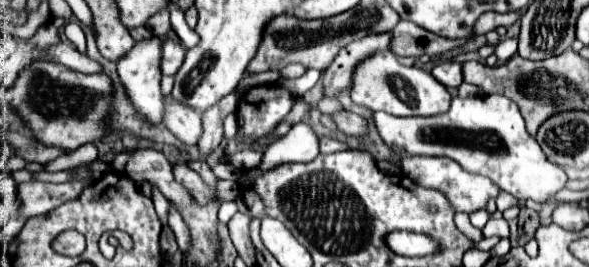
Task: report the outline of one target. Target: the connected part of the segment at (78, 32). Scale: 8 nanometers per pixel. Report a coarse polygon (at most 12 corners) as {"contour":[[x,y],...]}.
{"contour":[[67,23],[63,33],[85,53],[85,33],[77,23]]}

